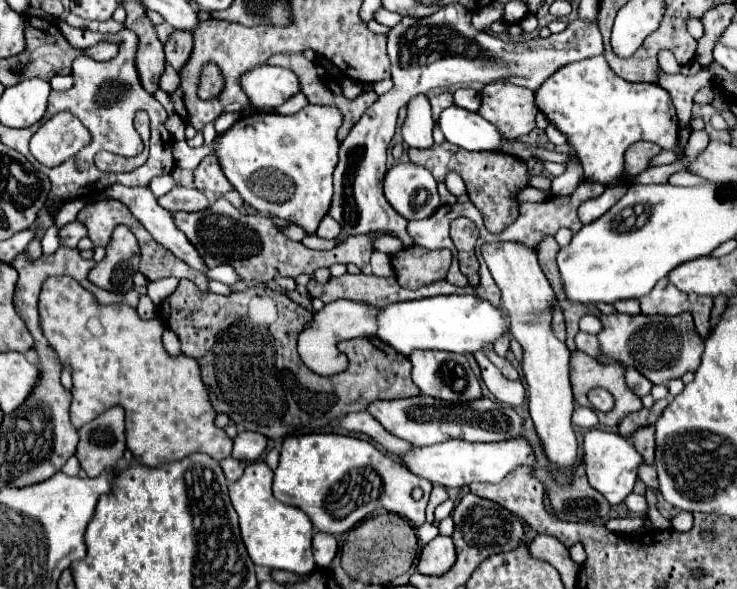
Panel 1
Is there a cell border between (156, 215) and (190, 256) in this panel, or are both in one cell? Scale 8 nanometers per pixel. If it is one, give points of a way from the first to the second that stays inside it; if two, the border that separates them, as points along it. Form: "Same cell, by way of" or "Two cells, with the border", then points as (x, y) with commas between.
Same cell, by way of (170, 239)

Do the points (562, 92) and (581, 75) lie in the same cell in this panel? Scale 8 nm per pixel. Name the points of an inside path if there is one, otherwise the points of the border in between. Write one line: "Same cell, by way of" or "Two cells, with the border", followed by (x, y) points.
Same cell, by way of (572, 85)

